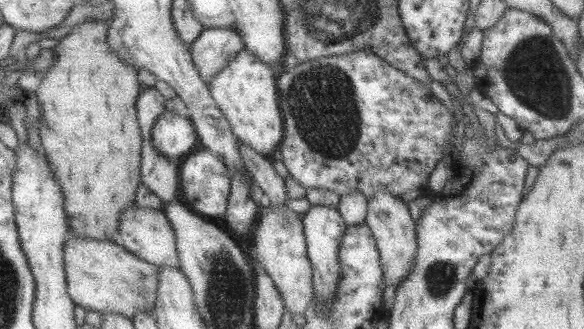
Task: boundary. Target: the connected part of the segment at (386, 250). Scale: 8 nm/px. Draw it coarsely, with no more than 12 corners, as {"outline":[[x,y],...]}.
{"outline":[[389,191],[368,202],[366,222],[384,283],[397,288],[413,269],[416,223]]}

